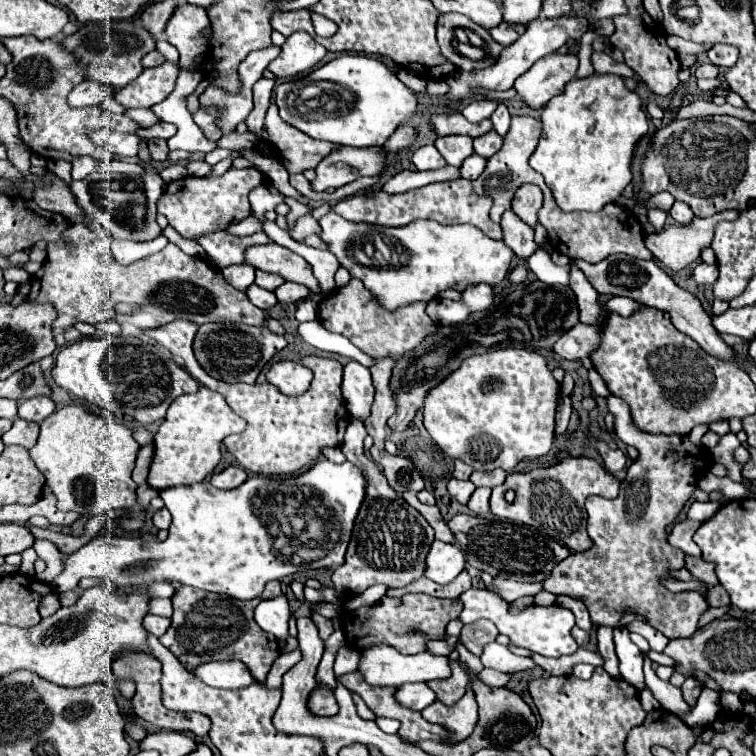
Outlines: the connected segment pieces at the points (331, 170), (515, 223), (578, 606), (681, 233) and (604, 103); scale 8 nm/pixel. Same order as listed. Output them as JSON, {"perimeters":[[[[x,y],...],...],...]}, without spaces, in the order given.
{"perimeters":[[[[341,145],[317,167],[317,177],[311,181],[313,191],[327,191],[343,187],[359,177],[371,177],[385,171],[383,147],[345,147]]],[[[511,209],[503,213],[501,227],[503,227],[503,243],[521,261],[527,261],[539,249],[537,243],[533,241],[533,229],[529,225],[525,225]]],[[[557,595],[557,603],[569,607],[569,609],[573,611],[573,615],[575,615],[575,619],[577,619],[577,625],[579,625],[581,629],[591,631],[589,611],[587,611],[587,607],[585,607],[583,601],[579,601],[579,599],[571,599],[571,597],[567,597],[567,595]]],[[[719,211],[711,217],[693,217],[689,225],[667,225],[663,231],[645,239],[651,255],[673,271],[681,271],[699,259],[703,247],[711,245],[715,225],[719,221],[737,219],[737,211]]],[[[593,73],[585,79],[569,81],[569,85],[565,85],[565,91],[545,105],[541,121],[541,139],[529,163],[537,173],[543,175],[545,183],[557,199],[557,205],[563,211],[601,211],[609,201],[619,199],[623,189],[633,179],[631,161],[635,145],[649,131],[641,97],[635,91],[629,91],[621,77]]]]}

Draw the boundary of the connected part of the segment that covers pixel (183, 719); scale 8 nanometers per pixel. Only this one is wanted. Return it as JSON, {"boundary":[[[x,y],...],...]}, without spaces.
{"boundary":[[[125,653],[121,655],[115,663],[113,663],[113,671],[117,675],[117,679],[123,679],[123,677],[129,677],[137,683],[137,691],[135,691],[135,697],[133,697],[133,709],[137,713],[137,717],[141,717],[143,721],[151,723],[151,725],[157,725],[159,729],[173,729],[173,731],[187,731],[187,733],[193,733],[197,737],[205,737],[209,727],[211,727],[211,721],[201,715],[201,713],[179,713],[179,711],[169,711],[163,707],[161,703],[161,685],[159,685],[159,679],[161,679],[161,661],[147,655],[147,653]]]}

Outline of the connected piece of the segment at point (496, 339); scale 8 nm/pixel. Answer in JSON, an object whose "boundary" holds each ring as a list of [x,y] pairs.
{"boundary":[[[541,281],[523,283],[519,289],[507,293],[493,313],[485,313],[479,319],[469,319],[461,325],[439,325],[435,333],[425,337],[413,353],[405,353],[395,361],[391,375],[391,389],[397,401],[395,413],[389,417],[391,431],[405,431],[423,401],[435,385],[439,385],[449,373],[457,371],[469,355],[481,355],[497,351],[501,347],[527,347],[527,349],[551,349],[553,343],[573,325],[577,325],[575,293],[565,285],[547,285]]]}

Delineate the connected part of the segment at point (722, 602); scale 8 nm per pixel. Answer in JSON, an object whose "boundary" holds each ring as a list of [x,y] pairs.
{"boundary":[[[723,585],[709,587],[707,603],[709,603],[711,607],[725,607],[725,605],[731,605],[731,601],[729,601],[729,593],[725,591],[725,587],[723,587]]]}

